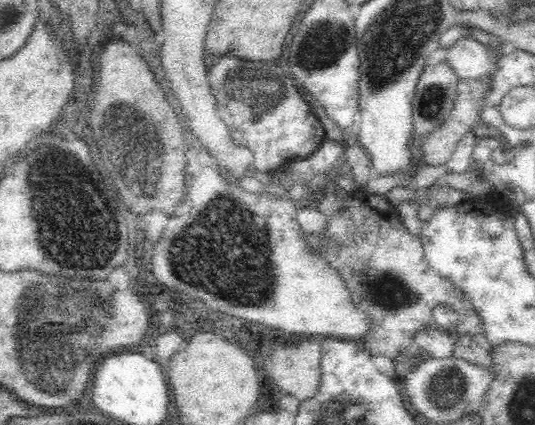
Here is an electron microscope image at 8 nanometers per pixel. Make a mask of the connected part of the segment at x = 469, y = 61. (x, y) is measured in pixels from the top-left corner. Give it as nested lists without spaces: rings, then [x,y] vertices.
[[[470,36],[456,39],[450,45],[439,45],[444,50],[444,64],[452,69],[458,78],[476,79],[490,69],[486,46]]]

